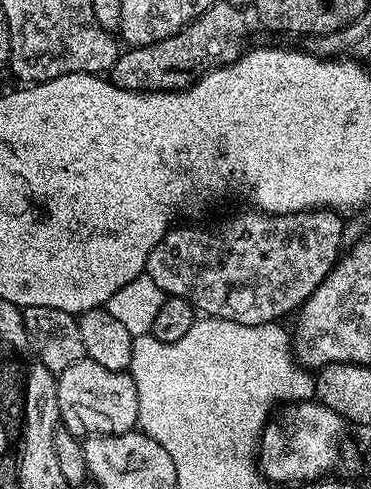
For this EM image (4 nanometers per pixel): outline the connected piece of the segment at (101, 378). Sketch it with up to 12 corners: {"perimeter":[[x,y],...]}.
{"perimeter":[[86,356],[57,375],[62,425],[129,434],[139,421],[130,373]]}

